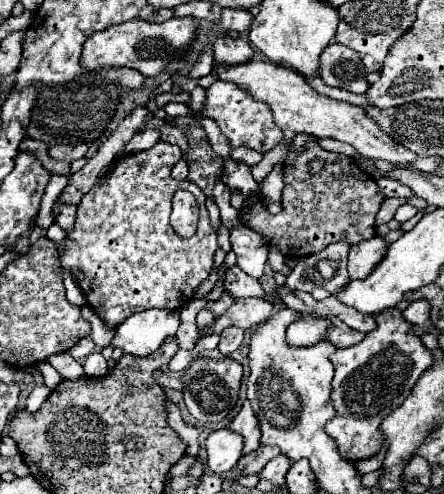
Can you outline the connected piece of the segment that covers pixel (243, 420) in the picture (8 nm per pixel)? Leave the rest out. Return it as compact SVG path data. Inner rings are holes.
M244 401L240 413L234 417L228 429L244 435L244 453L252 453L260 447L260 425L248 401Z

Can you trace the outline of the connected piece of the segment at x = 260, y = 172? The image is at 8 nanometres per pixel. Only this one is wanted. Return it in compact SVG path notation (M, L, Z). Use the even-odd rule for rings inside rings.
M248 61L248 63L240 63L240 65L232 65L232 67L214 65L212 73L220 81L230 81L230 83L238 85L242 91L250 93L250 97L254 97L256 101L264 101L272 109L276 125L284 131L284 141L278 147L274 147L272 151L268 151L264 155L264 159L252 167L252 175L258 183L262 183L262 179L272 171L272 167L276 163L286 161L290 145L294 143L294 137L298 133L306 133L306 135L314 135L314 137L330 137L330 139L342 141L342 143L350 143L366 159L386 159L394 165L404 165L404 163L418 159L410 149L404 149L402 145L392 141L376 125L376 121L372 121L360 107L330 99L326 95L318 95L318 91L312 89L302 75L298 75L290 69L284 69L274 63L264 63L264 61Z

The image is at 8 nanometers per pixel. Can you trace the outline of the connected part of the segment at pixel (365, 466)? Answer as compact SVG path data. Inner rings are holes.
M380 449L380 451L378 451L374 457L358 461L358 463L356 463L356 467L360 469L360 473L362 473L362 475L364 475L364 473L372 473L372 471L378 471L378 469L382 467L382 449Z

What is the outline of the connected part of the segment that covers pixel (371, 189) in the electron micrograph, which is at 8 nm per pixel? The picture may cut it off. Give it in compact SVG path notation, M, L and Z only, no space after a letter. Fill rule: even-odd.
M308 139L304 151L292 163L284 165L282 177L282 211L278 215L270 215L268 209L250 209L248 201L242 209L242 223L252 231L262 233L268 243L274 243L284 253L284 257L300 259L318 253L336 241L356 245L376 235L374 217L386 197L358 161L342 153L326 151L316 139ZM314 159L322 159L324 167L320 173L312 175L310 163Z

